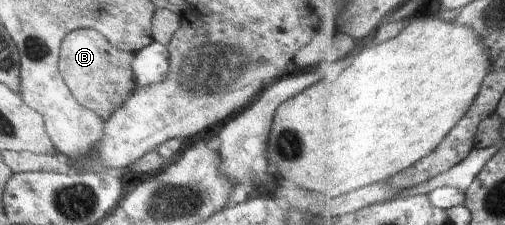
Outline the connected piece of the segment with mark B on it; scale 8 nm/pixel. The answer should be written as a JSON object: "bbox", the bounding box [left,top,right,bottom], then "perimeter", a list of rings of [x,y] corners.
{"bbox":[58,28,137,122],"perimeter":[[[89,28],[70,31],[60,49],[58,68],[65,85],[83,107],[93,110],[106,122],[137,86],[132,72],[134,54],[117,49],[97,30]]]}

